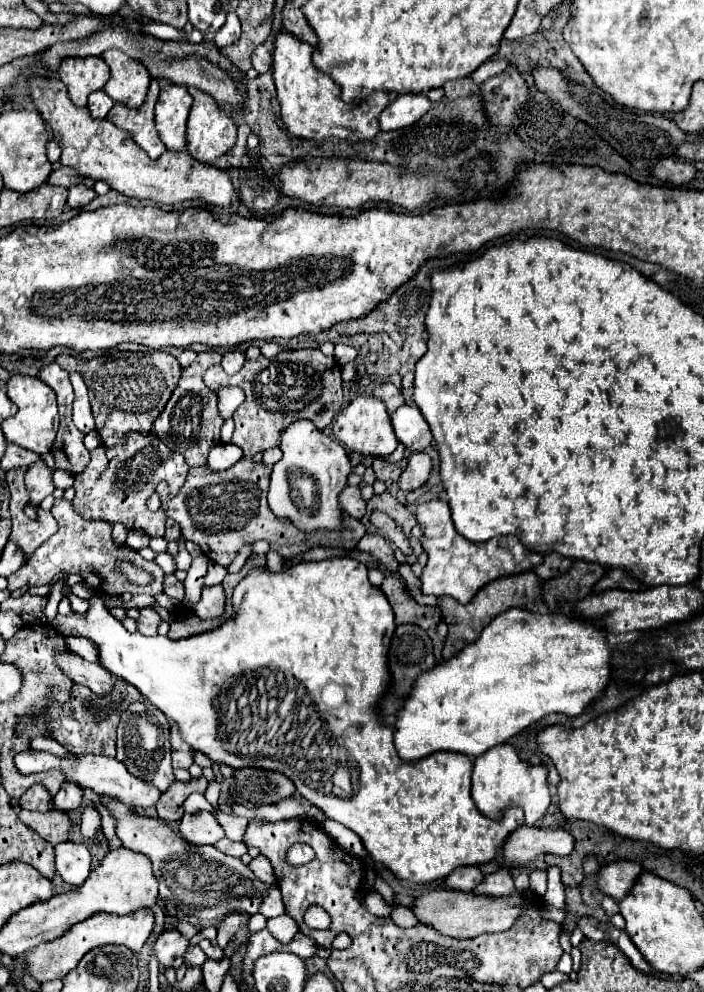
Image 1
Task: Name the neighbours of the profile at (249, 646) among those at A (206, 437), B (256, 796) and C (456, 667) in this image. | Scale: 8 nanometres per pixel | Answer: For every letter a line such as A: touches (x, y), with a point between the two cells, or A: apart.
A: apart
B: touches (271, 770)
C: touches (424, 756)

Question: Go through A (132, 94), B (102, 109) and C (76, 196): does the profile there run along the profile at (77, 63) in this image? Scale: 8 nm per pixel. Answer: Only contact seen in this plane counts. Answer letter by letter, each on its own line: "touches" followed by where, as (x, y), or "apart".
A: touches (108, 69)
B: touches (90, 94)
C: apart

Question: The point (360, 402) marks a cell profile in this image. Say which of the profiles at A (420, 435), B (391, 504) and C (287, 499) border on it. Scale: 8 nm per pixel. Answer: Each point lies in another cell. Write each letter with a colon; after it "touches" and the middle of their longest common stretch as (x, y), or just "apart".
A: touches (393, 428)
B: apart
C: touches (339, 442)

